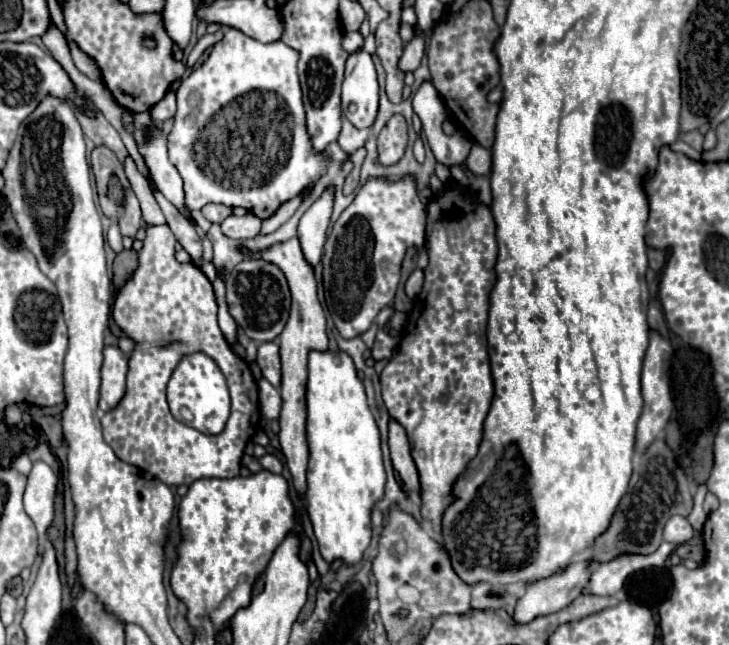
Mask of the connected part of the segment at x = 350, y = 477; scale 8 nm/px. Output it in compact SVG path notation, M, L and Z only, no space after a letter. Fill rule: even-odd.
M310 352L308 356L308 488L306 508L314 528L314 536L322 558L332 564L340 560L344 566L356 566L372 540L372 508L384 498L386 472L380 450L380 432L368 406L364 386L356 376L352 358L344 352Z

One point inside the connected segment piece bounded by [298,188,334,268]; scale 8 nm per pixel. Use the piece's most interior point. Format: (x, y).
(312, 229)

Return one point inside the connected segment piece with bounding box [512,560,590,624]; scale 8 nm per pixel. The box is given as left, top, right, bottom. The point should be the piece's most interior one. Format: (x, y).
(551, 594)

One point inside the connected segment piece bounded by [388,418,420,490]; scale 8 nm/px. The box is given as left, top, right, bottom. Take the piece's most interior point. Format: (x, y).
(397, 440)

